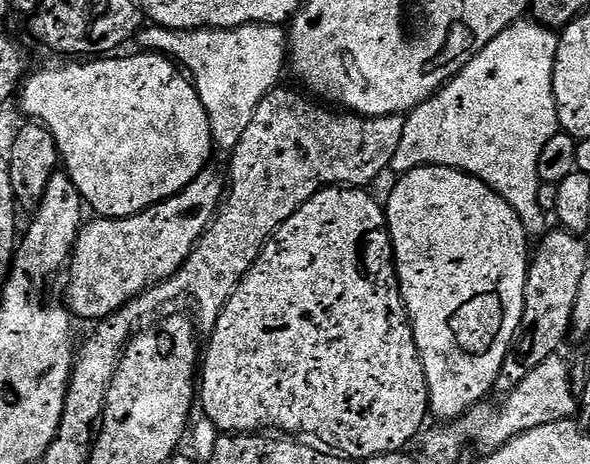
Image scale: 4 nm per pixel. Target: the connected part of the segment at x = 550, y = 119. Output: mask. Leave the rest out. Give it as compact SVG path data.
M523 19L509 25L484 51L480 51L451 81L447 81L434 96L410 110L404 123L404 135L396 155L392 155L389 172L401 175L425 165L452 167L483 181L496 195L503 197L516 211L527 234L542 235L547 232L548 215L537 203L538 164L540 151L560 132L558 108L552 87L559 34L538 24L533 19Z

